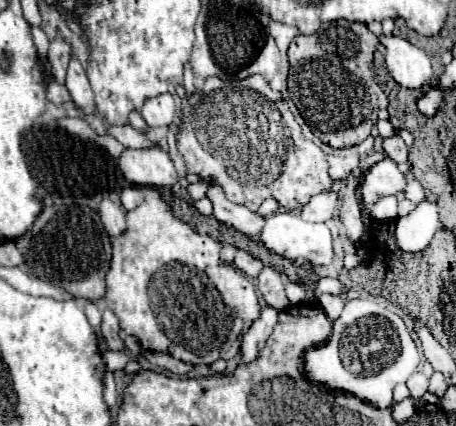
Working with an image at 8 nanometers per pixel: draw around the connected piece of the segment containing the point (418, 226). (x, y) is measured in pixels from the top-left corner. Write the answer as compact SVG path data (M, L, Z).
M424 199L416 205L412 213L396 221L396 243L402 251L418 253L430 243L438 229L440 229L438 205L430 203L430 199Z

